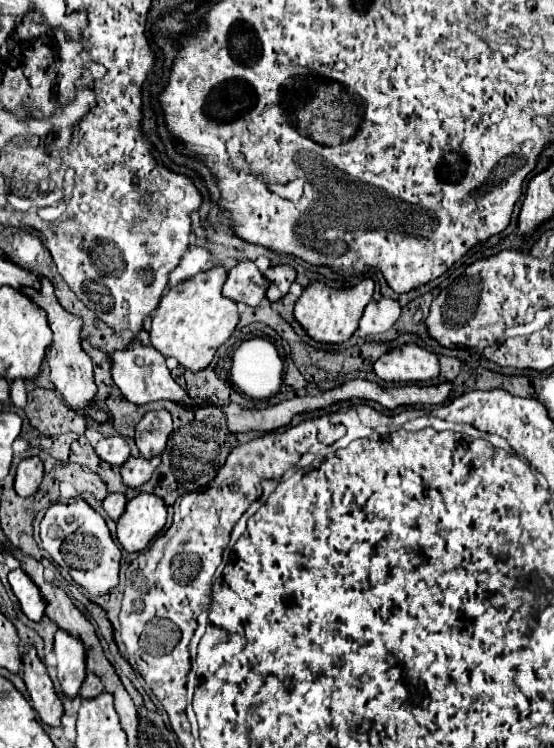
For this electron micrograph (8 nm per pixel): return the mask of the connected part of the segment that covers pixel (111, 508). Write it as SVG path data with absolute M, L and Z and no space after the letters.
M119 492L117 494L107 494L107 498L103 500L103 508L105 508L105 512L107 512L107 516L111 518L111 520L119 520L121 518L121 514L125 512L125 504L127 504L127 498L125 496L121 496Z

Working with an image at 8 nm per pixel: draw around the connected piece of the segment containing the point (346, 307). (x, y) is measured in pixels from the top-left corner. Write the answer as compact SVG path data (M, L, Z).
M369 278L361 280L361 284L357 284L355 288L347 288L347 290L333 290L325 284L313 282L311 286L307 286L303 290L301 298L297 300L293 316L303 326L307 336L313 338L315 342L343 344L357 330L361 314L363 314L365 306L371 302L371 296L373 296L373 280L369 280Z

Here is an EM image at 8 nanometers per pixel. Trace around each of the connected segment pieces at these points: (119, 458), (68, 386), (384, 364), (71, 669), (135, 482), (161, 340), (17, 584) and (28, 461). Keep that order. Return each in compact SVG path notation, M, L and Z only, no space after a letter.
M113 436L113 438L103 438L97 448L95 448L97 456L105 462L109 462L111 466L121 466L129 456L131 456L131 448L125 442L123 436Z
M41 278L41 296L29 296L41 310L45 310L47 314L47 322L53 330L53 344L47 352L47 362L51 368L51 380L55 384L55 388L61 392L63 396L63 404L81 414L81 416L89 416L91 420L95 420L97 424L107 422L107 412L103 412L101 408L95 406L95 394L97 394L97 386L93 380L93 364L91 358L83 352L81 348L81 320L75 318L73 314L65 312L65 308L61 308L61 304L57 302L57 298L53 296L53 286L49 284L47 278Z
M407 344L381 356L373 370L385 382L427 382L439 376L439 360L433 352Z
M57 630L53 652L57 656L57 678L61 688L69 698L75 698L87 674L83 642L69 636L65 630Z
M155 456L151 460L145 460L145 458L129 458L123 466L121 466L121 476L123 476L123 482L131 488L137 488L141 484L145 484L151 474L155 472L155 468L159 466L161 458Z
M215 266L177 284L175 288L167 290L153 314L149 330L153 348L157 348L163 356L177 358L177 362L191 372L199 372L209 366L217 348L229 340L239 322L237 304L221 294L225 272L225 268Z
M21 568L9 572L9 584L11 584L11 590L15 592L15 596L19 598L23 614L29 620L39 622L43 618L45 606L47 606L41 592L39 592L39 588L29 580L29 576Z
M31 456L19 462L15 474L15 492L19 496L29 496L37 492L43 478L43 462L39 456Z

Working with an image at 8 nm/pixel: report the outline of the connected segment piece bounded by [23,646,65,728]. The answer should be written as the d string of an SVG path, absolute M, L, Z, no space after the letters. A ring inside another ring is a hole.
M33 646L29 648L29 654L23 656L23 680L25 680L25 686L31 696L31 706L35 708L39 718L47 726L59 728L61 716L65 714L63 704L61 704L59 696L55 694L55 688L53 688L53 682L47 674L47 668L39 660Z

